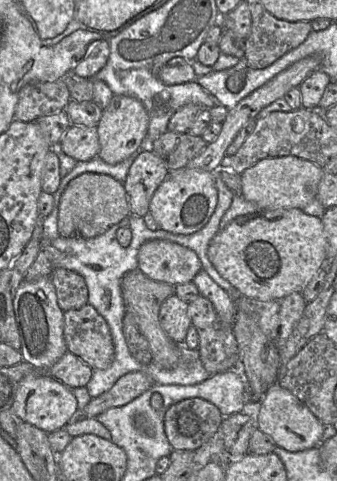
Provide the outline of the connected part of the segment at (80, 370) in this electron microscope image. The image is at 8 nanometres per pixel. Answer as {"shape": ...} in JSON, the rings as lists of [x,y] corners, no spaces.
{"shape":[[[66,352],[47,373],[56,378],[70,389],[86,387],[93,375],[93,369],[81,359]]]}

